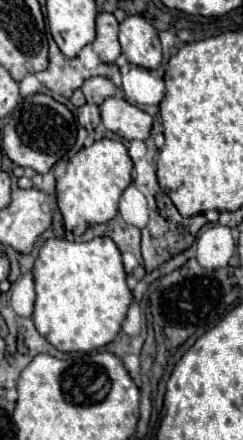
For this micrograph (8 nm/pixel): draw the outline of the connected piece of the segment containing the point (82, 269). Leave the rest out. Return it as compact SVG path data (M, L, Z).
M107 236L93 238L89 242L69 242L65 238L49 238L39 250L33 268L33 278L37 290L33 322L39 334L45 336L47 342L51 342L61 352L87 352L107 346L119 334L127 308L133 302L133 294L125 282L127 274L123 270L121 252L115 246L115 242L111 242L111 238Z

